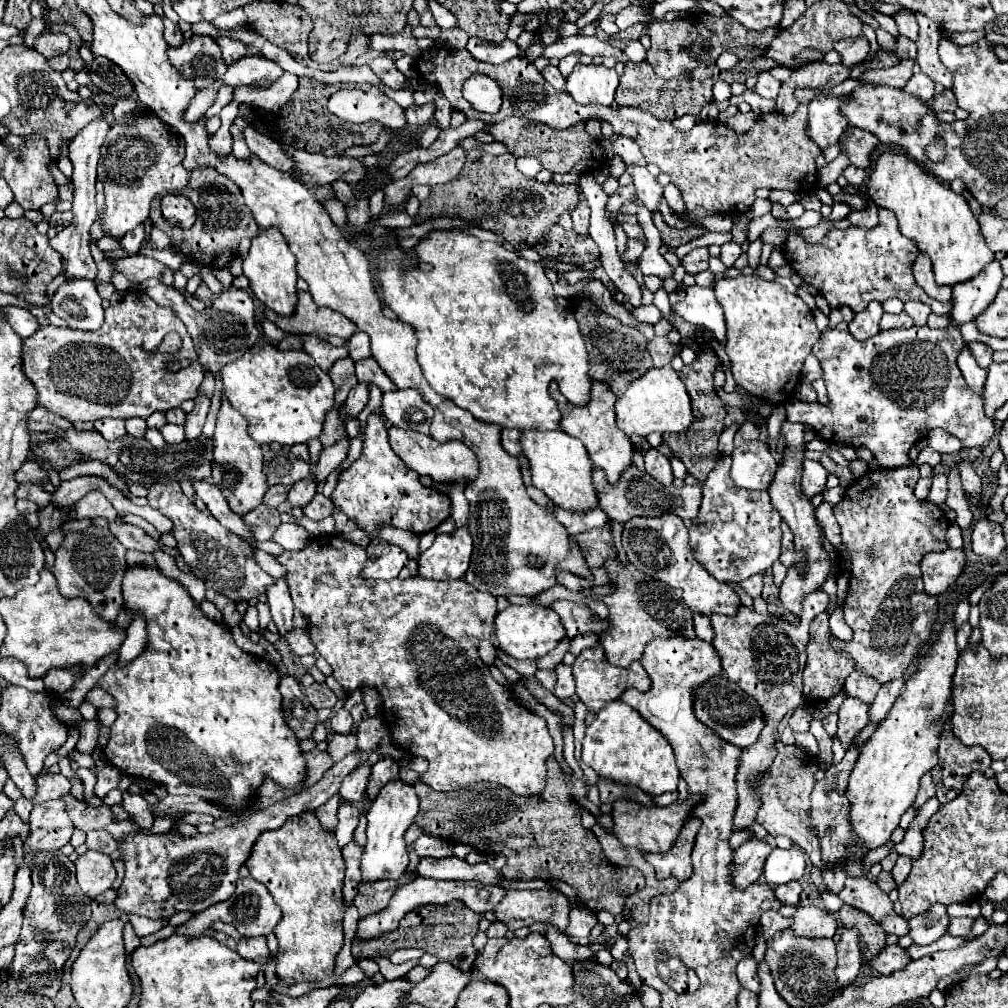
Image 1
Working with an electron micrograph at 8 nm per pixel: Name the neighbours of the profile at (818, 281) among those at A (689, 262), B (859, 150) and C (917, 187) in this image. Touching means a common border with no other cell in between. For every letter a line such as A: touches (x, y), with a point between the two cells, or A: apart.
A: apart
B: apart
C: touches (898, 226)

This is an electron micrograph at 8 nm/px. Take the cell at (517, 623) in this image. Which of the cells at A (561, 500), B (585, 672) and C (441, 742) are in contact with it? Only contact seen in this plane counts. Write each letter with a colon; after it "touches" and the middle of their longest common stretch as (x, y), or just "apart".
A: apart
B: apart
C: touches (493, 620)

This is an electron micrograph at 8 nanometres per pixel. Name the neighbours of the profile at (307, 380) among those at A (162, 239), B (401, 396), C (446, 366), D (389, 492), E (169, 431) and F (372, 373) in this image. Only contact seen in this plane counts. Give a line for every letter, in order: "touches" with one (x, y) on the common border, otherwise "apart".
A: apart
B: apart
C: apart
D: apart
E: apart
F: apart

